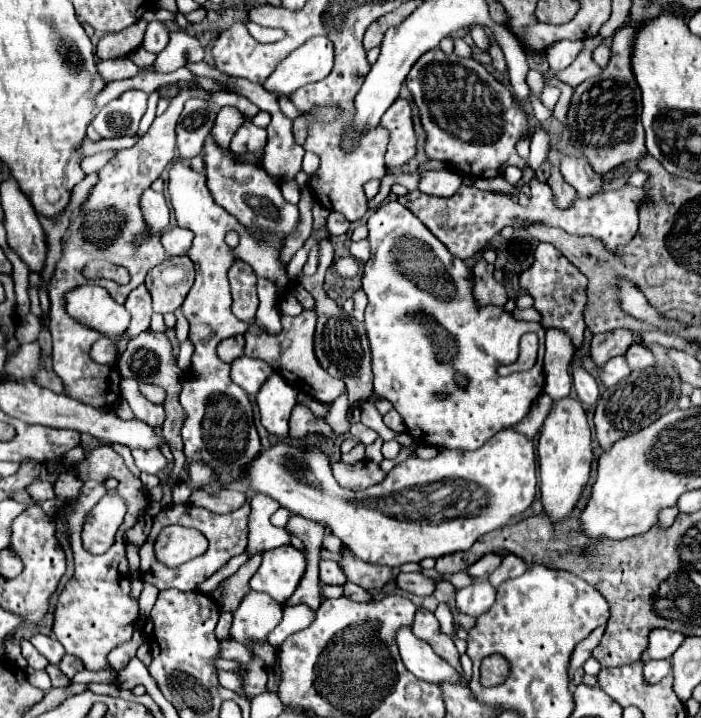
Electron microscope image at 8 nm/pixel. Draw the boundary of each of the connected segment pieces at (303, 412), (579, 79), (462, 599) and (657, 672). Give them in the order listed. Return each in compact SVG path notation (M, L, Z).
M297 405L289 419L289 437L293 441L303 441L309 435L321 435L325 439L339 437L337 433L333 433L333 429L323 419L317 419L315 415L311 415L311 411L307 407Z
M599 35L587 39L587 41L585 41L585 47L583 47L583 51L577 55L577 59L575 59L567 69L555 73L555 77L557 77L559 81L571 85L571 87L577 87L577 85L583 83L585 79L599 75L599 73L601 73L601 67L595 65L595 61L593 61L593 57L591 57L593 49L595 49L599 43L601 43L601 37L599 37Z
M487 579L473 581L471 585L457 591L457 609L471 617L479 617L483 611L487 611L493 605L495 593L497 589Z
M661 659L661 661L647 661L645 663L645 679L649 681L649 683L657 683L657 681L661 681L663 677L667 677L669 673L671 673L671 661L667 659Z

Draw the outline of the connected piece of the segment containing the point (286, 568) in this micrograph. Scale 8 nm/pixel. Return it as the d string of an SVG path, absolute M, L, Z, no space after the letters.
M283 545L263 555L263 563L251 577L249 587L269 593L277 603L283 605L293 595L301 577L303 553L293 545Z

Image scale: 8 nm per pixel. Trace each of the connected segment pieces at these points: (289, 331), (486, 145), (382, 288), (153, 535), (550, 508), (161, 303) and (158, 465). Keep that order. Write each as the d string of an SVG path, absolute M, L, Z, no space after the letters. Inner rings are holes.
M305 309L297 317L281 315L281 319L283 319L283 331L279 335L269 335L261 331L259 327L253 327L251 331L247 331L245 333L245 355L267 361L297 391L311 395L313 399L321 403L333 403L345 391L345 383L341 379L331 377L327 371L323 371L323 367L319 367L319 361L315 359L315 351L313 351L313 333L315 333L315 321L317 321L315 311Z
M431 49L411 67L405 83L421 113L421 125L427 135L427 159L443 161L461 175L471 177L495 177L501 175L503 169L509 165L515 165L519 169L525 167L525 161L517 155L515 145L523 135L529 133L527 113L517 103L513 93L503 83L499 83L483 65L475 63L473 59L457 59L455 55L449 57L441 49Z
M393 199L375 209L367 219L367 229L371 259L363 265L361 283L369 299L363 323L373 353L373 391L389 399L393 407L399 409L407 433L417 445L459 451L475 451L483 447L483 443L497 431L517 425L543 393L543 325L515 319L513 313L499 305L477 305L471 287L471 269L461 259L453 257L449 249L399 201ZM529 331L539 335L537 363L529 371L501 377L497 373L497 367L517 361L519 339ZM457 375L463 375L467 379L465 387L455 383ZM439 393L449 393L449 397L441 399L437 397Z
M245 503L241 509L237 509L237 511L229 513L229 515L217 515L217 513L211 513L211 511L203 509L203 507L193 507L193 505L179 505L179 507L169 507L165 511L161 511L155 517L153 529L151 529L145 545L139 551L139 555L141 555L141 579L147 581L147 583L153 583L159 591L171 589L171 587L177 587L181 591L193 591L193 585L199 585L201 581L211 577L217 569L221 569L233 555L239 555L239 553L245 551L245 547L247 547L249 511L251 511L249 503ZM165 525L181 525L181 527L193 527L193 529L201 531L209 539L207 553L201 555L201 557L195 557L195 561L187 561L187 563L179 565L177 569L163 567L161 563L157 563L157 559L153 555L153 545L155 545L155 539L157 539L161 527L165 527Z
M563 397L557 403L553 403L551 413L547 415L541 437L539 437L539 475L541 475L541 503L545 507L547 517L553 523L563 521L571 511L575 509L585 485L591 479L591 463L593 463L593 451L591 451L591 433L587 415L577 399Z
M187 255L167 257L161 265L147 273L145 285L153 297L155 313L173 313L181 307L183 297L189 293L195 279L195 265Z
M135 449L133 451L133 457L135 457L135 465L145 471L145 473L159 473L165 465L167 465L167 459L163 457L163 453L159 449L155 451L143 451L143 449Z

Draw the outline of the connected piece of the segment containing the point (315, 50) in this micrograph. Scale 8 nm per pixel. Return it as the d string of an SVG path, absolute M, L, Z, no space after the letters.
M313 37L297 47L265 81L265 89L277 95L291 95L295 89L321 81L333 69L333 43Z

